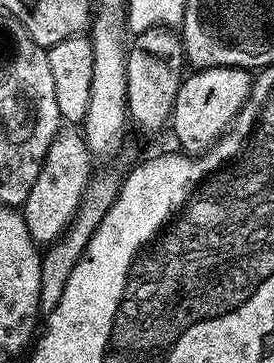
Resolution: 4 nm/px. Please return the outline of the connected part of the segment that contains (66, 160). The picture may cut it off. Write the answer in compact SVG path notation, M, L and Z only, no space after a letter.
M63 126L46 154L40 177L36 177L36 185L32 185L32 193L28 193L20 208L22 219L28 225L28 233L35 244L54 244L73 223L92 183L90 162L92 156L85 134L77 126Z

